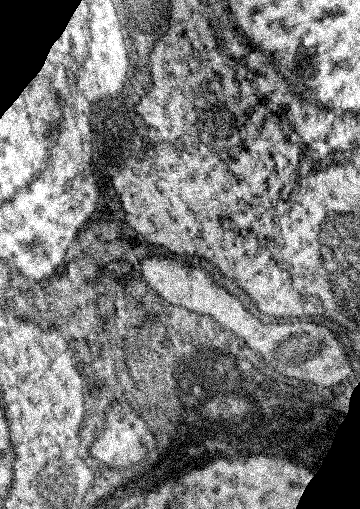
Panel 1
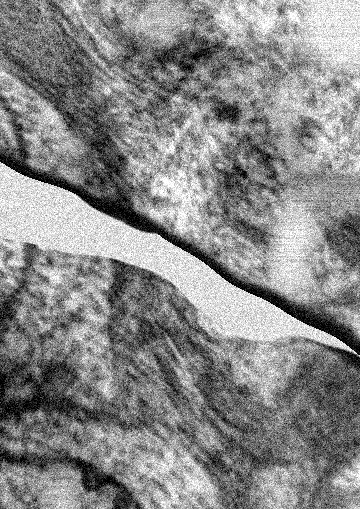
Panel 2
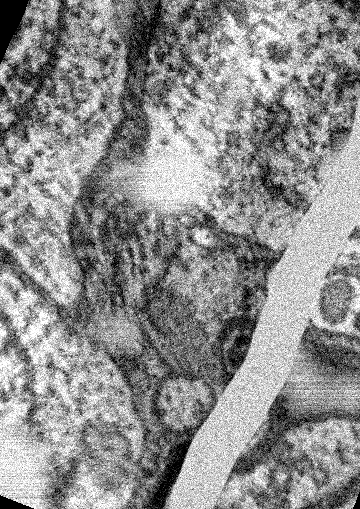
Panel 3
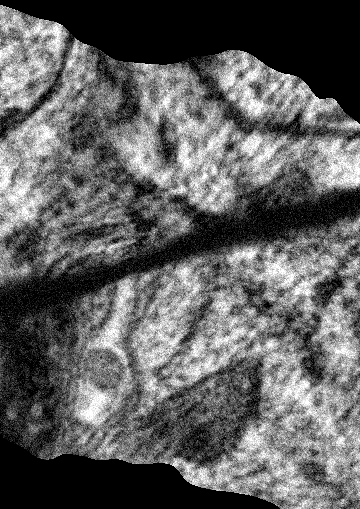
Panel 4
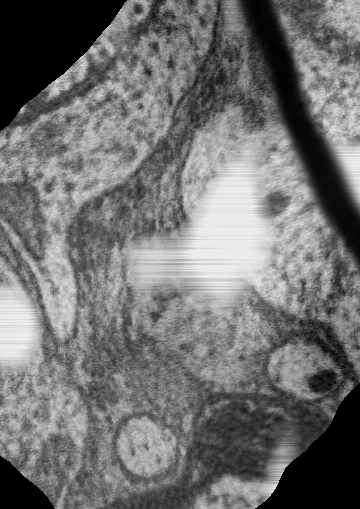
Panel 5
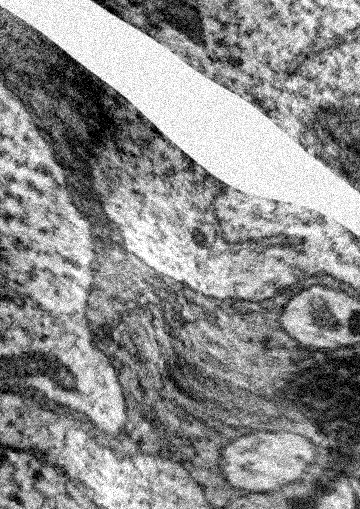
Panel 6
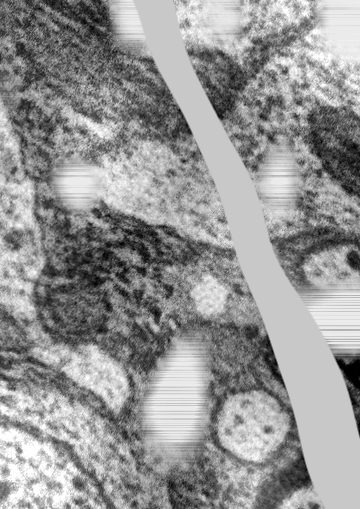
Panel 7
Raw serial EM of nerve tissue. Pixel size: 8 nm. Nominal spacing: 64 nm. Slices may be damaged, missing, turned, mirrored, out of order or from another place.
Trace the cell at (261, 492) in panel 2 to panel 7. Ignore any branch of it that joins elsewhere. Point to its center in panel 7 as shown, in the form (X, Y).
(254, 427)

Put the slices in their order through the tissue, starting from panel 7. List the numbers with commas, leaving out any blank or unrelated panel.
7, 5, 6, 3, 2, 4, 1

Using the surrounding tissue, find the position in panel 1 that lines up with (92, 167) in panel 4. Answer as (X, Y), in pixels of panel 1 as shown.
(41, 310)

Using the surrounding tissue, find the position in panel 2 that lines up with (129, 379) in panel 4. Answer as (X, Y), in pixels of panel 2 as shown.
(334, 305)

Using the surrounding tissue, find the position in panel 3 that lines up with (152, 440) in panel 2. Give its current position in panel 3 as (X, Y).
(78, 336)

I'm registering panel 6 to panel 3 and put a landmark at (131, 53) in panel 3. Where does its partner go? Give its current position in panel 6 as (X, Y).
(60, 158)

